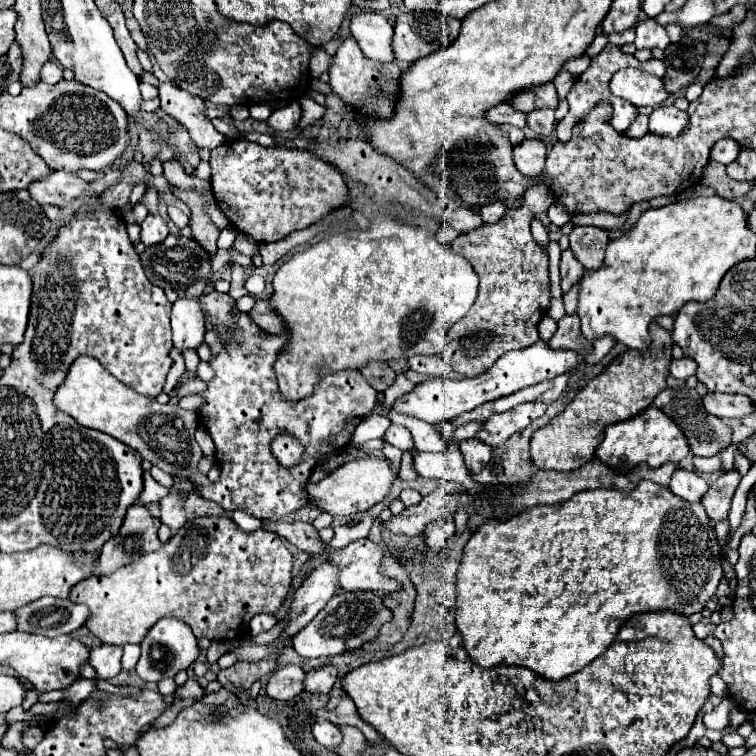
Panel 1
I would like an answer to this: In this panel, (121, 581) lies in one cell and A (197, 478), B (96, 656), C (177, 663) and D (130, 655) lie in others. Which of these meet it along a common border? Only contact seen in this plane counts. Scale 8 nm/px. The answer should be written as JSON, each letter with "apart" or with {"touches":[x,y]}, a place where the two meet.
{"A":"apart","B":{"touches":[112,644]},"C":{"touches":[172,618]},"D":{"touches":[130,643]}}

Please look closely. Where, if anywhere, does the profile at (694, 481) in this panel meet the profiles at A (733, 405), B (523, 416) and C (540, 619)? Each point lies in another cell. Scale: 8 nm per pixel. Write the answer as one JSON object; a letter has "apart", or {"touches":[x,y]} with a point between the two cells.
{"A":"apart","B":"apart","C":{"touches":[680,496]}}

